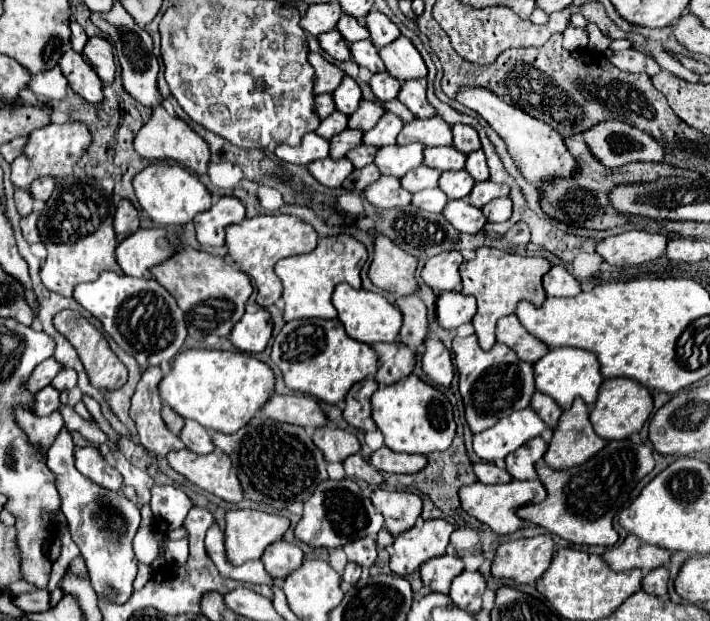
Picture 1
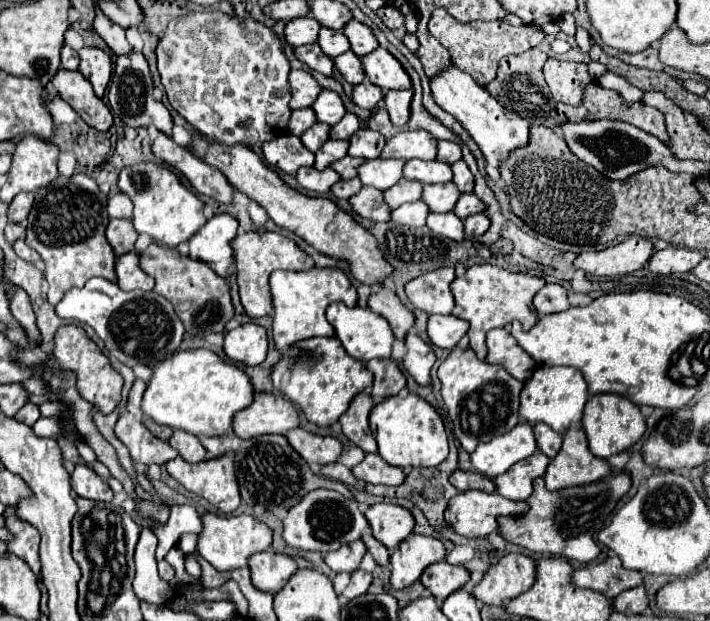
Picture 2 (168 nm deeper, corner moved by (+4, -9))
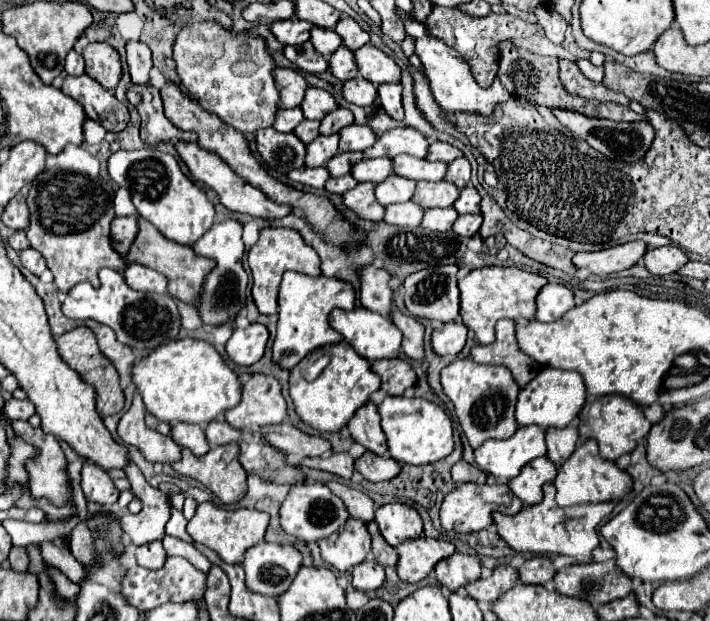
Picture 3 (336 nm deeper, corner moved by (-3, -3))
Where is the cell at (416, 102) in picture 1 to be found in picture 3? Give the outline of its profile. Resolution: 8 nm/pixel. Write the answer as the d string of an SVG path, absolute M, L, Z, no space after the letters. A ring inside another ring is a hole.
M380 84L380 86L378 86L378 98L380 98L380 106L382 106L394 120L404 120L402 84Z

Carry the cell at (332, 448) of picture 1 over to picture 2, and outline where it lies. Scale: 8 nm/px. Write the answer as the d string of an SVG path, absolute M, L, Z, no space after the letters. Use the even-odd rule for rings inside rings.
M293 428L289 430L289 434L285 434L285 438L307 464L323 466L337 462L337 458L341 456L341 442L333 436L317 436L305 432L303 428Z

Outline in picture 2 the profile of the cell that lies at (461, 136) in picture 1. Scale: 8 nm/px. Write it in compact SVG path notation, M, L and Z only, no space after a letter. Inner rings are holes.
M441 140L441 142L437 142L437 160L453 164L453 162L461 160L461 148L455 142Z

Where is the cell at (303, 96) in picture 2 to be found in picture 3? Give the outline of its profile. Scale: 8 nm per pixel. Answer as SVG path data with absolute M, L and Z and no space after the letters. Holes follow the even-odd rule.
M292 68L276 70L276 84L280 84L280 108L296 108L302 104L308 90L306 78Z

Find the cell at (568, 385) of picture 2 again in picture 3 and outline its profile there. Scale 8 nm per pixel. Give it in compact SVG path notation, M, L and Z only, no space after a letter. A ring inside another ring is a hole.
M542 368L538 372L538 376L532 378L520 390L518 404L516 404L516 420L522 426L536 424L536 426L542 426L542 428L550 428L550 426L566 428L570 422L574 422L578 418L586 400L588 400L588 394L586 394L584 380L582 380L580 372Z

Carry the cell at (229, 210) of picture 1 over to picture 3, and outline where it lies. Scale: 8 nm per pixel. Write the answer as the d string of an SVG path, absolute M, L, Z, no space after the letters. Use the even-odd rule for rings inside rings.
M222 220L212 224L212 228L194 244L194 252L198 256L212 258L216 268L208 274L204 282L204 292L198 304L198 314L206 324L224 324L234 320L234 316L244 308L246 302L246 284L248 276L242 266L244 256L244 242L242 242L242 224L238 220Z

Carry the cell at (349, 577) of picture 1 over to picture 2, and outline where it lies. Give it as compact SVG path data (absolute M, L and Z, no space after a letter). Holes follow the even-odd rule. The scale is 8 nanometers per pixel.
M355 570L355 572L351 574L351 582L349 582L349 586L345 588L343 596L345 596L345 598L349 598L349 600L353 600L353 598L357 598L357 596L365 594L365 592L367 592L367 588L371 586L371 580L373 580L373 576L371 576L369 572Z

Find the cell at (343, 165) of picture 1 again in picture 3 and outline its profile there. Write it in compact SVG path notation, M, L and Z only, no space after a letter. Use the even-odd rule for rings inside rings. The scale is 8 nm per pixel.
M304 166L304 168L288 172L288 178L294 180L294 182L300 182L304 186L324 188L324 184L328 182L330 174L328 174L328 170L324 166L320 166L320 168L308 168L308 166Z

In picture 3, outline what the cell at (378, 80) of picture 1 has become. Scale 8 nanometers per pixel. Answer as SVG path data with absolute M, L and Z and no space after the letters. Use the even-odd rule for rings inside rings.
M352 78L352 80L346 80L344 86L342 86L342 94L348 102L352 104L358 104L358 106L370 106L376 102L378 98L378 88L364 80L364 78Z

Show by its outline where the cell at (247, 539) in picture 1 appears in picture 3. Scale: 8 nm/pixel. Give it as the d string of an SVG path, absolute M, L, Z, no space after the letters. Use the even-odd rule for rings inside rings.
M204 502L196 508L196 514L188 522L188 534L192 536L194 542L200 542L208 548L212 548L224 562L228 564L240 564L244 560L244 552L262 542L268 530L270 516L260 510L248 510L248 508L238 508L238 510L226 510L216 506L214 502Z

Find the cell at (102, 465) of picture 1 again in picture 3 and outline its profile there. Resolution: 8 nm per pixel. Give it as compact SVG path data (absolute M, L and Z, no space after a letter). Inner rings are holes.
M84 462L80 486L88 502L96 502L96 504L114 504L120 496L120 490L108 478L106 470L102 470L92 462Z

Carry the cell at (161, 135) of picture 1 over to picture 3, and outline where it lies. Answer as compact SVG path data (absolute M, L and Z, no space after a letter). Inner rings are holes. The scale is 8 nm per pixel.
M176 142L176 150L180 154L180 158L186 162L190 174L194 180L202 182L204 186L212 188L214 192L218 192L220 196L220 202L228 208L228 210L236 210L236 212L244 212L244 214L250 214L250 216L256 216L256 218L282 218L286 214L292 212L292 208L288 206L282 206L282 204L276 204L272 202L262 190L250 186L246 180L242 180L240 176L234 174L234 170L216 154L208 152L208 150L202 150L198 148L196 142Z

